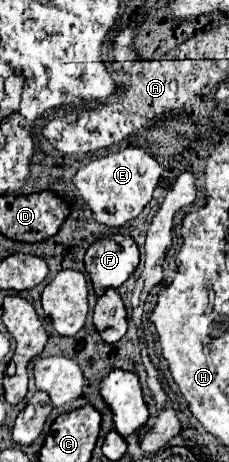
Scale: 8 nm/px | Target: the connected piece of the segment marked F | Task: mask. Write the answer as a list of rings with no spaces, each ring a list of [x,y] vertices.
[[[113,234],[113,236],[105,236],[105,238],[95,240],[85,254],[85,270],[91,276],[97,296],[103,296],[103,292],[107,288],[119,288],[133,274],[137,264],[139,264],[137,244],[131,236],[123,236],[123,234]]]

